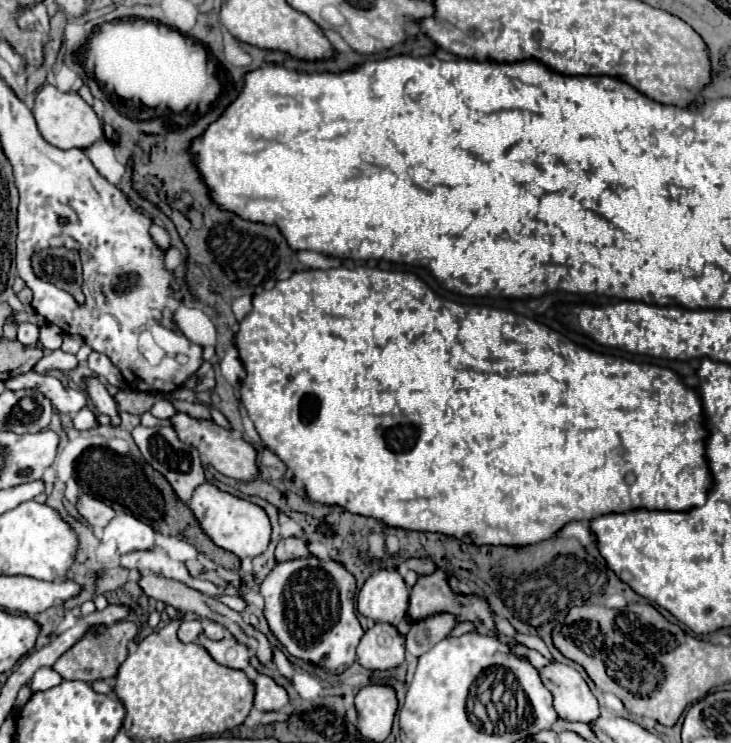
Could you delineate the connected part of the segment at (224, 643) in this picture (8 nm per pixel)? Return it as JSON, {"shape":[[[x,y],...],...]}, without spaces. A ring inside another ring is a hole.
{"shape":[[[204,634],[198,636],[198,644],[202,648],[206,648],[206,652],[210,652],[210,656],[226,666],[226,668],[234,668],[234,670],[246,670],[248,668],[248,660],[250,660],[250,650],[244,648],[242,644],[236,644],[236,640],[232,640],[232,636],[226,636],[224,640],[210,640]]]}

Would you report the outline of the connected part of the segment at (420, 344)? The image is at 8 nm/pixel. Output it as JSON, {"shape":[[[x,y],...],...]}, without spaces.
{"shape":[[[341,265],[340,268],[330,268],[330,270],[302,270],[302,272],[294,272],[288,280],[280,280],[272,290],[264,290],[258,296],[252,296],[252,310],[248,312],[248,316],[244,320],[238,322],[238,332],[236,332],[236,348],[238,348],[238,356],[240,362],[246,370],[246,378],[240,380],[240,404],[246,408],[248,418],[254,422],[262,444],[276,454],[284,466],[288,468],[288,472],[292,472],[292,480],[300,480],[304,490],[306,490],[306,498],[314,500],[314,502],[322,502],[322,504],[336,504],[346,508],[352,514],[360,514],[360,516],[372,516],[380,522],[384,522],[386,526],[392,528],[404,528],[404,530],[422,530],[422,532],[440,532],[446,536],[454,536],[462,542],[472,542],[472,544],[504,544],[504,546],[528,546],[528,544],[536,544],[540,540],[548,540],[548,536],[554,536],[564,524],[568,524],[568,520],[592,520],[596,516],[602,514],[610,514],[610,512],[628,512],[632,508],[646,508],[646,510],[690,510],[694,506],[700,506],[706,496],[708,490],[712,486],[712,478],[710,478],[710,470],[708,470],[708,462],[704,458],[704,440],[708,436],[706,428],[704,428],[704,416],[702,416],[702,404],[698,394],[692,388],[686,388],[678,376],[668,370],[668,368],[660,368],[660,366],[652,366],[652,364],[636,364],[618,356],[606,356],[606,354],[598,354],[598,352],[590,352],[574,342],[570,342],[568,338],[564,338],[562,334],[550,330],[544,324],[538,324],[530,318],[517,314],[508,310],[500,310],[496,308],[488,308],[488,306],[462,306],[450,300],[444,300],[440,296],[436,296],[416,274],[410,272],[394,272],[394,270],[380,270],[377,267],[356,266],[355,268],[347,268]]]}

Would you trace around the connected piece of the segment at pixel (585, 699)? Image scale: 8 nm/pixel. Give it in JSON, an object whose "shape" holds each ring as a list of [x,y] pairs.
{"shape":[[[550,662],[540,670],[540,676],[544,684],[548,684],[548,690],[554,694],[554,708],[558,716],[584,724],[592,724],[600,718],[596,696],[574,668],[560,662]]]}

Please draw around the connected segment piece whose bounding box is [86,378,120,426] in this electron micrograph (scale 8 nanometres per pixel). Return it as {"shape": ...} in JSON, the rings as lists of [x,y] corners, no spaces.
{"shape":[[[86,378],[86,384],[88,384],[86,392],[90,394],[90,400],[92,400],[96,412],[108,416],[112,426],[120,426],[120,412],[118,412],[118,406],[116,406],[114,398],[108,394],[106,386],[104,386],[98,378]]]}

